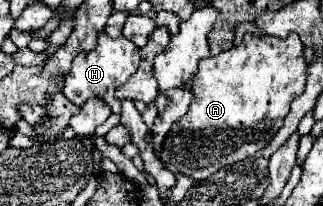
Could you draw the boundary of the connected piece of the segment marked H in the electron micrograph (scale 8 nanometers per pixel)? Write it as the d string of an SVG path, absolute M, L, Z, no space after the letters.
M99 33L97 39L97 49L91 53L79 53L73 59L71 71L65 77L65 95L69 101L83 105L87 99L91 97L99 97L103 101L107 101L107 105L111 107L113 113L121 113L121 103L115 97L115 91L135 73L139 65L139 47L135 47L135 43L131 43L127 37L117 37L111 39L105 33Z

